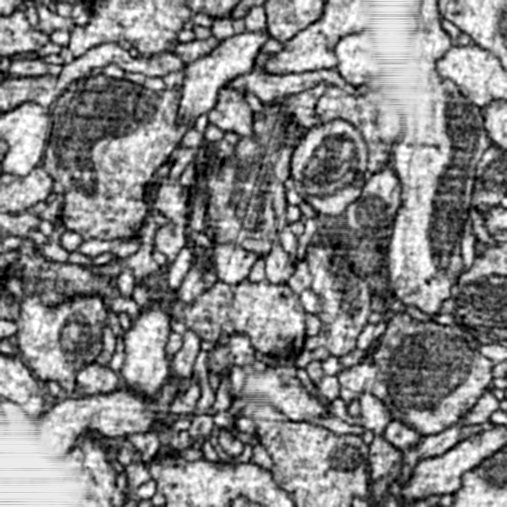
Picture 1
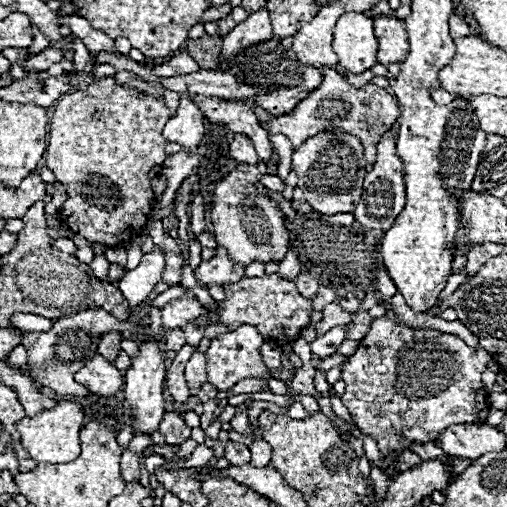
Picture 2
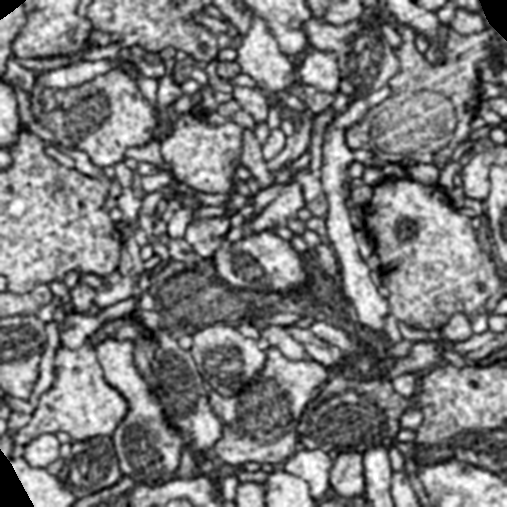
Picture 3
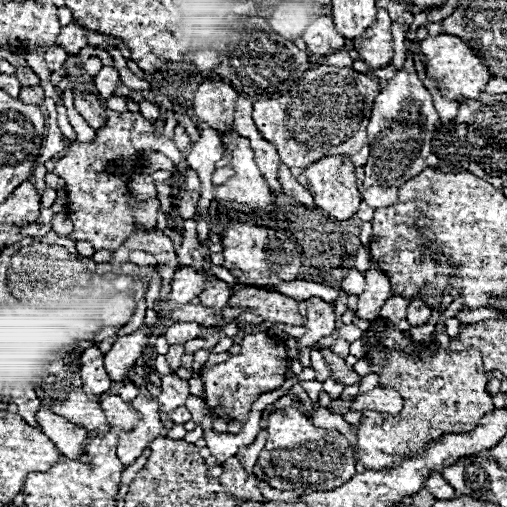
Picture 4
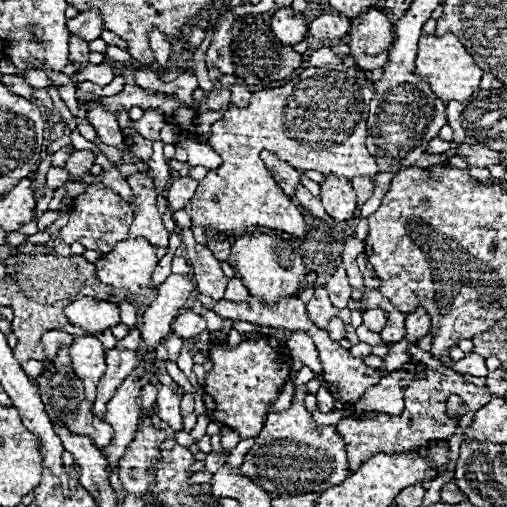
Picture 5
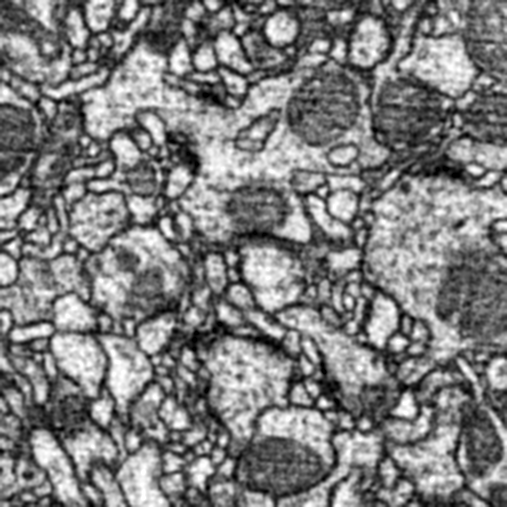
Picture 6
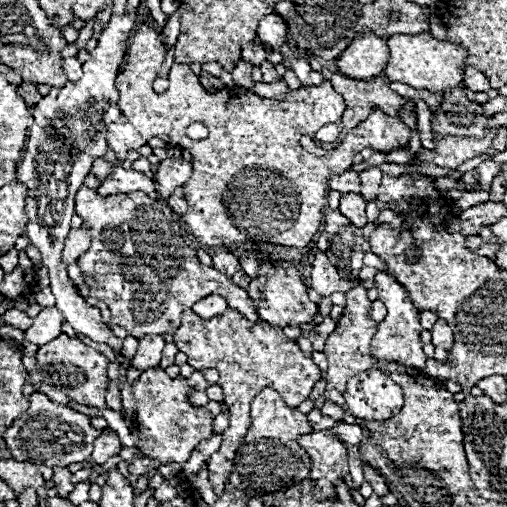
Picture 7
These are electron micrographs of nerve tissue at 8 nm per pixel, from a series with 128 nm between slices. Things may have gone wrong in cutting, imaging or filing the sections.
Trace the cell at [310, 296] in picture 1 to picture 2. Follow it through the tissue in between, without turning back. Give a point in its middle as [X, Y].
[327, 296]

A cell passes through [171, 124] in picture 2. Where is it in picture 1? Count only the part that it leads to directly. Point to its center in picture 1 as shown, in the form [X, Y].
[234, 57]

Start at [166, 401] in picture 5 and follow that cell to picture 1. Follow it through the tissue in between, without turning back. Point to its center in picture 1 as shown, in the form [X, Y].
[182, 365]

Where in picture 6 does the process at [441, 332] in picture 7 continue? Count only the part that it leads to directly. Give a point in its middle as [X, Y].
[420, 334]

